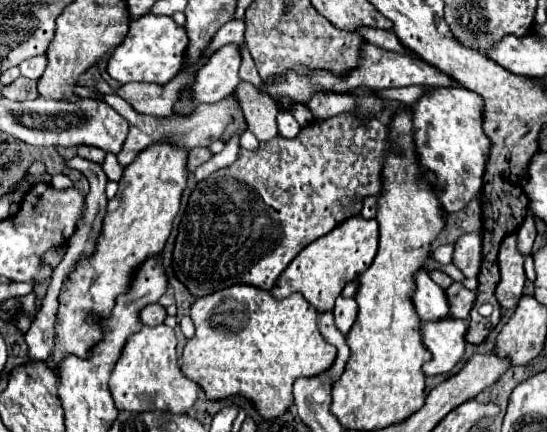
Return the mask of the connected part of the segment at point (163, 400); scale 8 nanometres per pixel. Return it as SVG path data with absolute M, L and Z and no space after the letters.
M165 324L155 328L143 326L137 334L133 334L125 342L121 358L117 360L109 380L109 390L117 410L129 410L129 412L161 410L161 412L185 414L195 404L199 384L181 374L175 344L177 344L175 332Z

